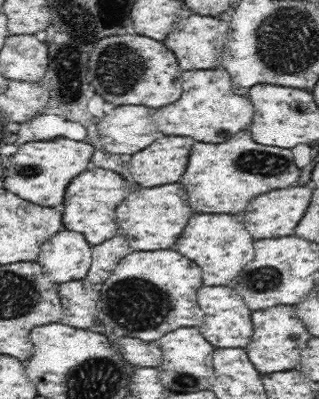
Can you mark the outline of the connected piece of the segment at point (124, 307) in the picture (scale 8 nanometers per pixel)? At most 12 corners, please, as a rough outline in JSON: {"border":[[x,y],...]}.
{"border":[[173,248],[132,250],[99,302],[121,336],[198,327],[201,268]]}

